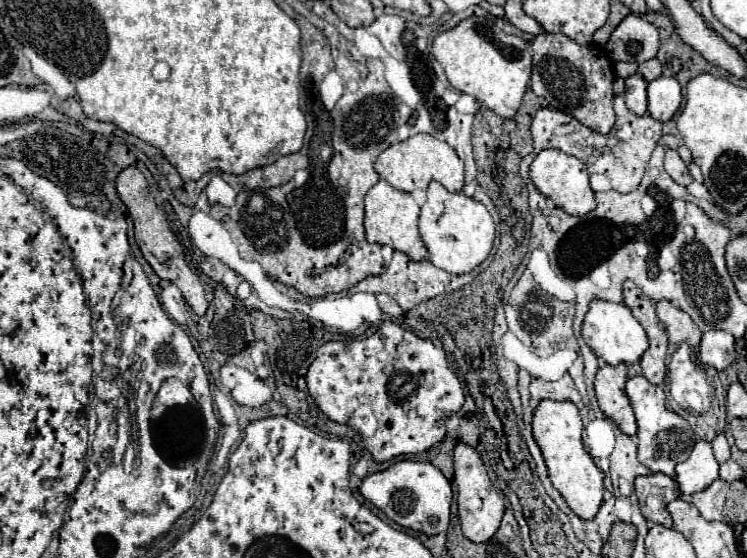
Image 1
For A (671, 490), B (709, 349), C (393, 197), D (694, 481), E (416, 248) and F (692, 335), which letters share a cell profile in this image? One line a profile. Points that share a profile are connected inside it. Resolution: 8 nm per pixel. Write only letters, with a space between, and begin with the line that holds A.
A
B
C E
D
F

